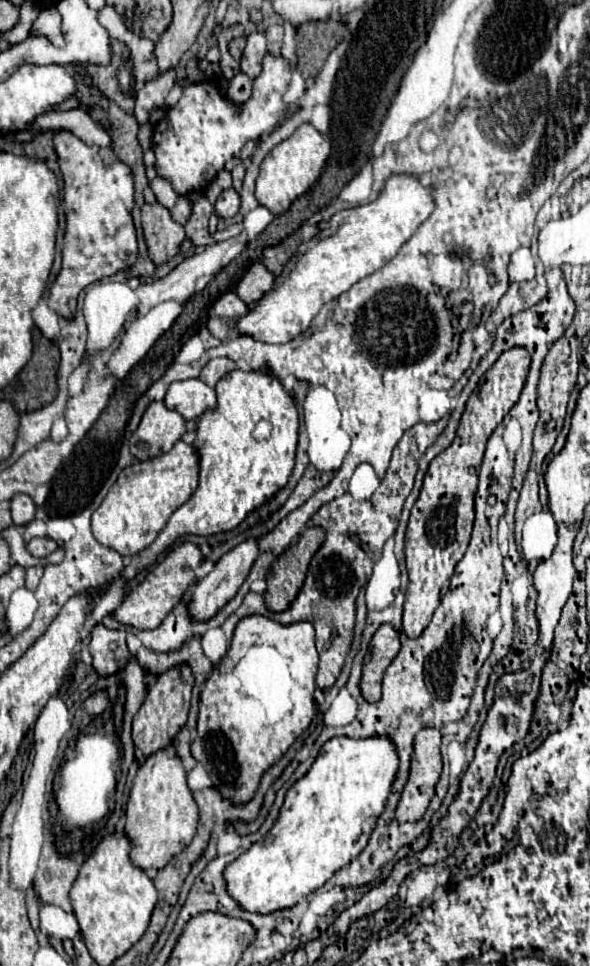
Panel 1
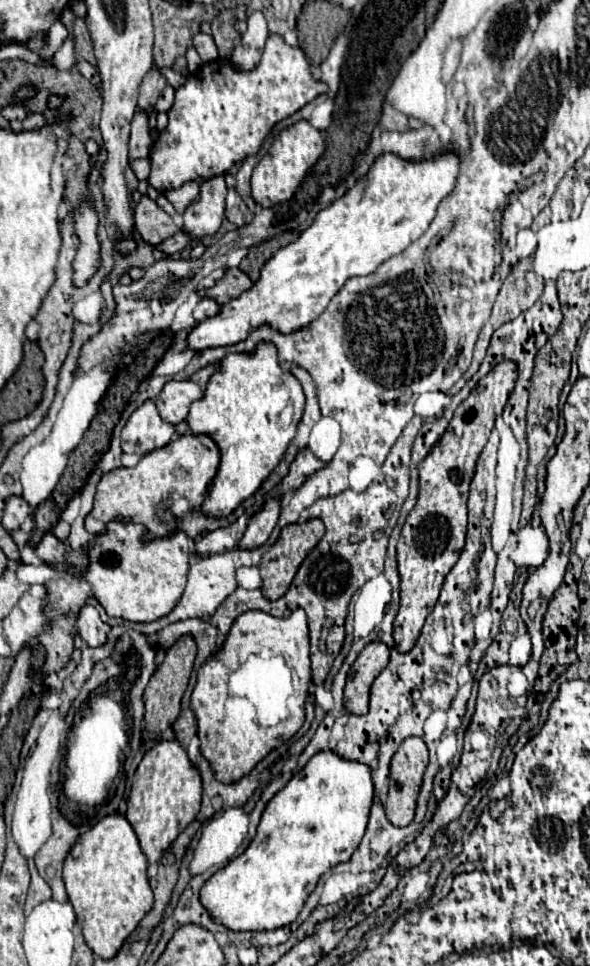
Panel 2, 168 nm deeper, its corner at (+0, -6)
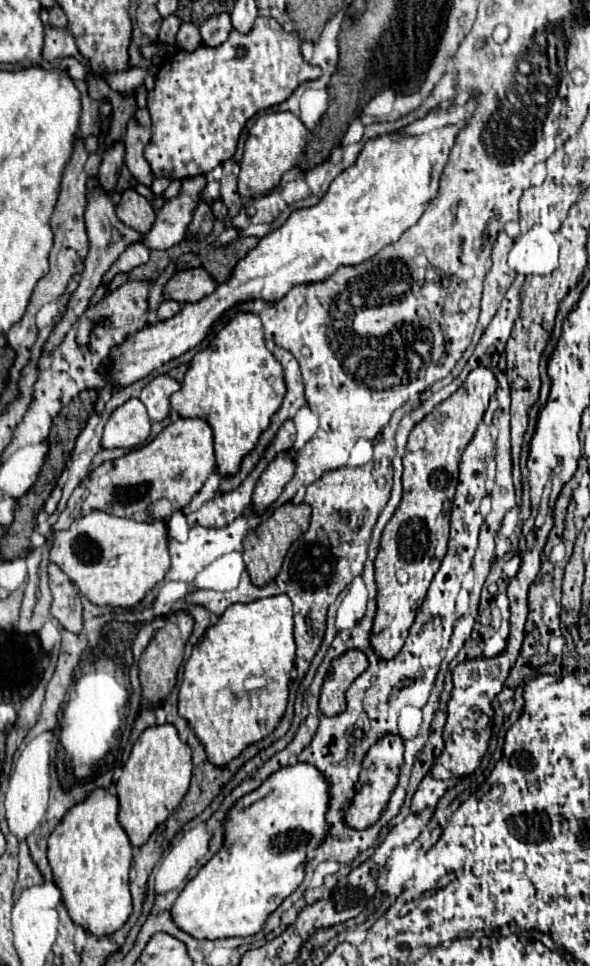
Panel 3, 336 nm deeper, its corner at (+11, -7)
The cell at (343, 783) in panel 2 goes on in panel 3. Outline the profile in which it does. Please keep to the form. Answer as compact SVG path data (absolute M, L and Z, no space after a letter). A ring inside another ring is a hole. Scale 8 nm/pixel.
M296 762L292 766L284 766L278 772L270 774L260 788L244 794L226 814L222 830L224 842L218 854L214 854L198 874L184 886L176 902L172 904L172 920L174 924L190 934L192 938L228 938L228 936L252 936L262 930L268 914L272 914L280 902L290 896L300 882L304 880L304 864L306 854L312 852L326 834L326 814L328 808L328 784L324 774L320 774L314 766Z

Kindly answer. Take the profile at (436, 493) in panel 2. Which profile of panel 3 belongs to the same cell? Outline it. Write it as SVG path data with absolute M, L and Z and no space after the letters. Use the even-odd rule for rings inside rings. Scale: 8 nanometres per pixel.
M480 366L474 368L466 382L430 414L426 414L410 432L402 474L402 502L394 516L386 524L380 548L374 560L376 576L376 616L370 634L370 646L380 658L394 658L402 646L408 630L416 618L418 608L424 602L432 576L438 572L446 554L448 522L452 498L458 484L458 464L464 448L474 438L476 426L482 420L484 410L496 390L496 378L492 370ZM398 572L406 572L406 582L398 580Z

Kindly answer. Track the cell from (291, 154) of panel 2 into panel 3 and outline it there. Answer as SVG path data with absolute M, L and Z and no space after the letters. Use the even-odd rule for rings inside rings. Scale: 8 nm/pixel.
M268 112L258 116L254 126L248 130L248 138L244 144L244 158L238 176L238 192L248 198L268 194L272 188L280 184L282 174L296 164L298 156L302 154L302 148L306 148L306 142L308 130L302 124L302 120L292 112Z

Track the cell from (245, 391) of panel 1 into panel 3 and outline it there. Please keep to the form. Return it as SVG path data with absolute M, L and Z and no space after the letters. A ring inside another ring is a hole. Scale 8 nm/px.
M236 312L208 348L194 354L180 390L170 396L172 408L182 418L206 418L214 432L216 468L234 474L240 460L256 446L258 436L268 428L272 414L286 394L280 362L266 348L264 328L254 312Z

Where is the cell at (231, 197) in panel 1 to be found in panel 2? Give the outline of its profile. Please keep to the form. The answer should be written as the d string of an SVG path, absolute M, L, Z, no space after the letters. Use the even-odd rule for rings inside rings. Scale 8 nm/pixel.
M223 175L201 183L199 199L191 203L183 215L183 229L187 229L195 239L217 233L225 219L225 197L227 187Z

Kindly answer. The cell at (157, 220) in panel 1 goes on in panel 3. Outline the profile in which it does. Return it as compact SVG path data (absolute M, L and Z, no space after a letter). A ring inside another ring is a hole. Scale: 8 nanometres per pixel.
M128 188L122 192L122 200L116 206L116 216L130 228L138 232L148 232L152 228L152 222L156 218L150 202L140 196L134 188Z

